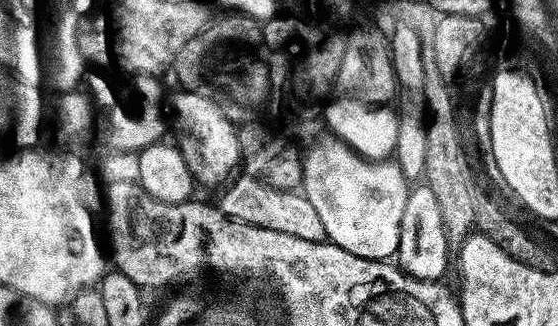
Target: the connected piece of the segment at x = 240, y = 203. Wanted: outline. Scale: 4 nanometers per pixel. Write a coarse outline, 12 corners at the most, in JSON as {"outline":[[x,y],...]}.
{"outline":[[238,174],[225,214],[303,241],[325,239],[315,205],[297,189]]}

